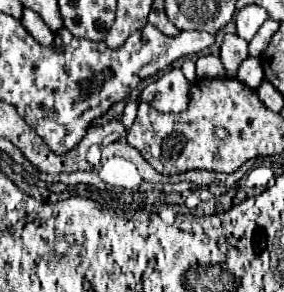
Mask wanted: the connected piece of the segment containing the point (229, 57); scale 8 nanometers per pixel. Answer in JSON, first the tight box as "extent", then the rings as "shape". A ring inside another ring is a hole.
{"extent":[222,34,248,78],"shape":[[[226,34],[224,42],[222,42],[222,64],[226,68],[228,78],[236,76],[238,66],[242,64],[242,60],[246,60],[248,56],[248,44],[244,38],[240,38],[238,34]]]}

